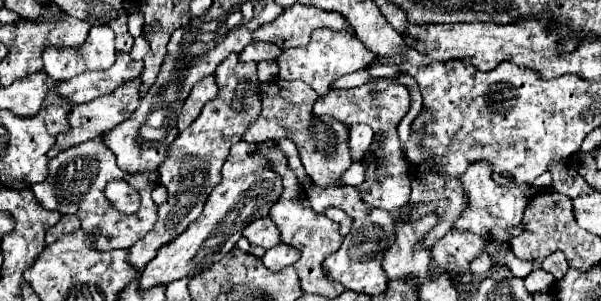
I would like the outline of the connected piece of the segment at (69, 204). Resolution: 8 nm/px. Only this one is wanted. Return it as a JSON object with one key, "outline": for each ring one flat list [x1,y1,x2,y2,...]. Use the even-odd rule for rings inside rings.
{"outline":[[102,138,88,140,86,144,78,144,66,152,60,152,56,158,48,162,48,178,40,184,32,186,32,192,40,206,46,210,56,210,60,214,76,214,82,220,82,228,94,238,97,250,114,250,114,248,130,248,136,240,146,236,150,228,154,228,158,218,158,206,151,198,154,186,160,184,159,173,129,175,116,166,114,154,110,148,102,144],[124,178,142,195,140,208,134,214,118,212,108,198,104,196,104,188,110,180]]}

